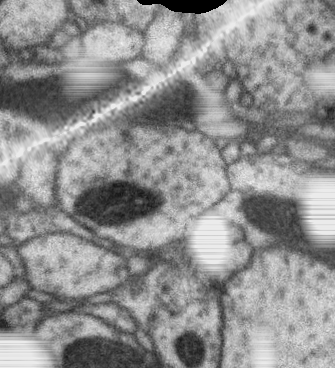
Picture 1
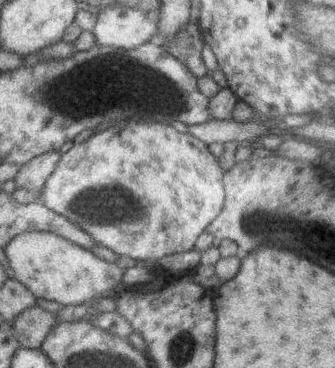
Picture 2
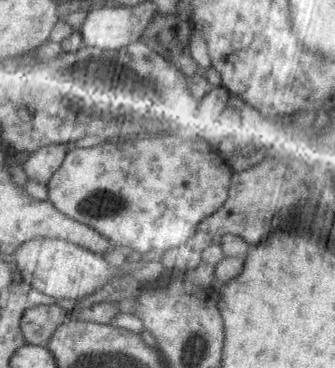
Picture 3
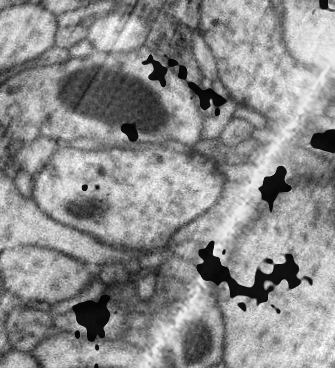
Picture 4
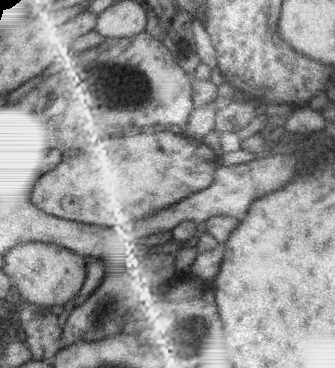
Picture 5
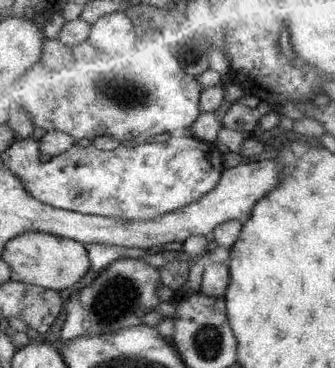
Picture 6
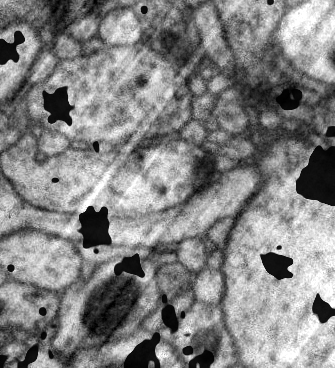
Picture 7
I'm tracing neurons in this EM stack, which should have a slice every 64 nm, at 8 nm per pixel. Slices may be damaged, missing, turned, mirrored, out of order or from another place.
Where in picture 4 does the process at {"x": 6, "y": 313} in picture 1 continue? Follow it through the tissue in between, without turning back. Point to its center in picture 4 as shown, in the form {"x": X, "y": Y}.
{"x": 24, "y": 325}

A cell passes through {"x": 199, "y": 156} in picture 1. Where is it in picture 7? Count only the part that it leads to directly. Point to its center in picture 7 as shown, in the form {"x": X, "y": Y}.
{"x": 78, "y": 183}

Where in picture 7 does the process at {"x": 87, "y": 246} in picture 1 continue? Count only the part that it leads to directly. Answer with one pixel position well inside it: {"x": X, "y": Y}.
{"x": 30, "y": 257}

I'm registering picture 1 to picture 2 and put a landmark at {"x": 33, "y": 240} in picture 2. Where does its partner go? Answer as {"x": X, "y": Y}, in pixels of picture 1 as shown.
{"x": 44, "y": 242}

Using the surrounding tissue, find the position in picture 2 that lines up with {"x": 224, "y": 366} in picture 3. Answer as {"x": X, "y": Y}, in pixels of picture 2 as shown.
{"x": 218, "y": 362}

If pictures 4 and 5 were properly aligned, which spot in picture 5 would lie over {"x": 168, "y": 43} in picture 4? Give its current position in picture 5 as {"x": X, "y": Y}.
{"x": 170, "y": 29}

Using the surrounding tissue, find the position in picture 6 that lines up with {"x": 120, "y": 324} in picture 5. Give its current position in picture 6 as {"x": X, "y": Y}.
{"x": 132, "y": 313}

